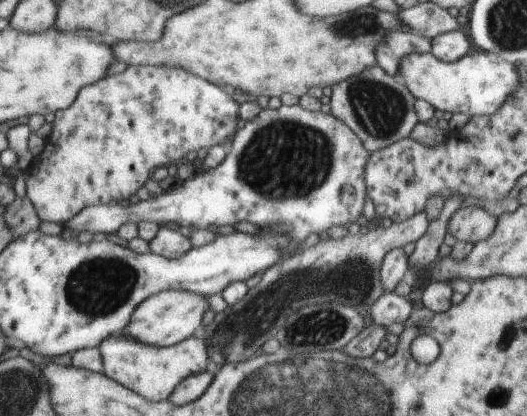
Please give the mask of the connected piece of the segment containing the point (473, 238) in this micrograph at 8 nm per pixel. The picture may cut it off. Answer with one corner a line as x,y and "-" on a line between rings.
461,207
451,216
446,233
457,241
476,243
485,240
496,229
496,218
481,207

